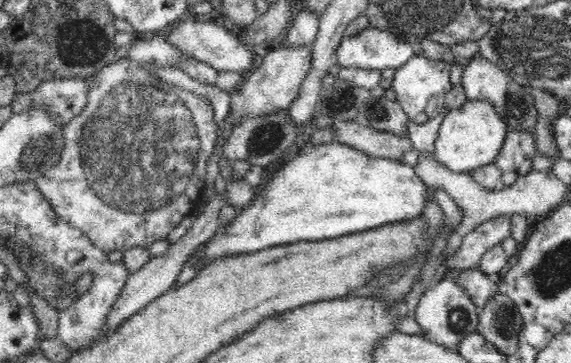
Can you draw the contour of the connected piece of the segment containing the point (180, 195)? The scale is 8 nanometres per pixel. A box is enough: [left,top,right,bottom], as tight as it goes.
[32,56,217,254]

